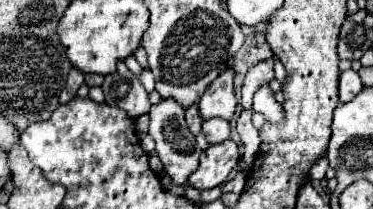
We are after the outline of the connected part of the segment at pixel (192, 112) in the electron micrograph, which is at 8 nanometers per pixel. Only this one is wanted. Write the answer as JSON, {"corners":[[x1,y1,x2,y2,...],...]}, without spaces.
{"corners":[[192,105,186,109,186,123,188,123,188,129,192,135,198,135,200,129,202,129,202,117,198,113,198,107]]}

